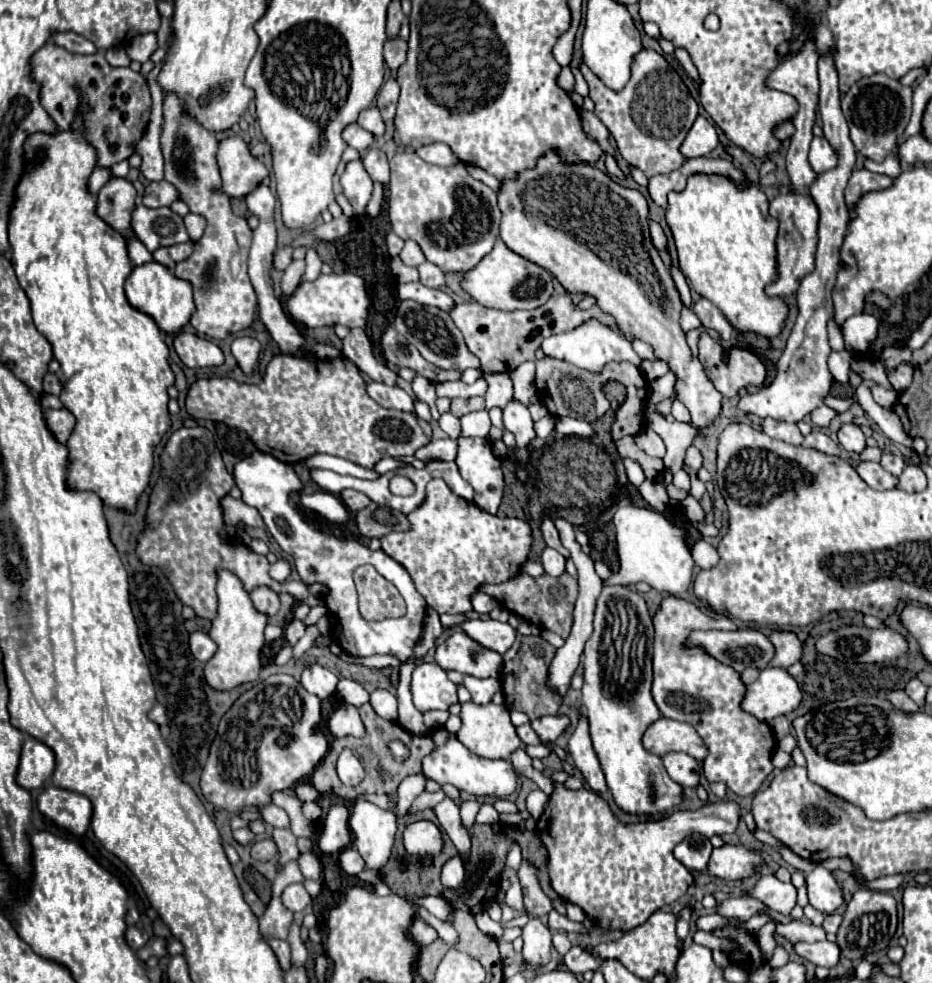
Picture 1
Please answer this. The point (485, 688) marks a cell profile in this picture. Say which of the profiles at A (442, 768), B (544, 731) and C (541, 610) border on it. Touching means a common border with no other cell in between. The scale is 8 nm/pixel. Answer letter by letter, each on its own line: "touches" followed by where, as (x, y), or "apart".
A: apart
B: apart
C: apart

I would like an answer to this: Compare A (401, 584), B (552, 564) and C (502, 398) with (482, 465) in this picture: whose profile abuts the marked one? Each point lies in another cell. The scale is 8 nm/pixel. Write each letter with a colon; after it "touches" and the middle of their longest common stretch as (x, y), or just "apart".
A: apart
B: apart
C: apart

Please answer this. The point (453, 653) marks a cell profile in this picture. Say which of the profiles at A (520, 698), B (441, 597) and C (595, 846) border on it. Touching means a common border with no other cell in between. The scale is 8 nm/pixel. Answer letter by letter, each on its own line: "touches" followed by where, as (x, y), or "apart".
A: touches (503, 666)
B: apart
C: apart

